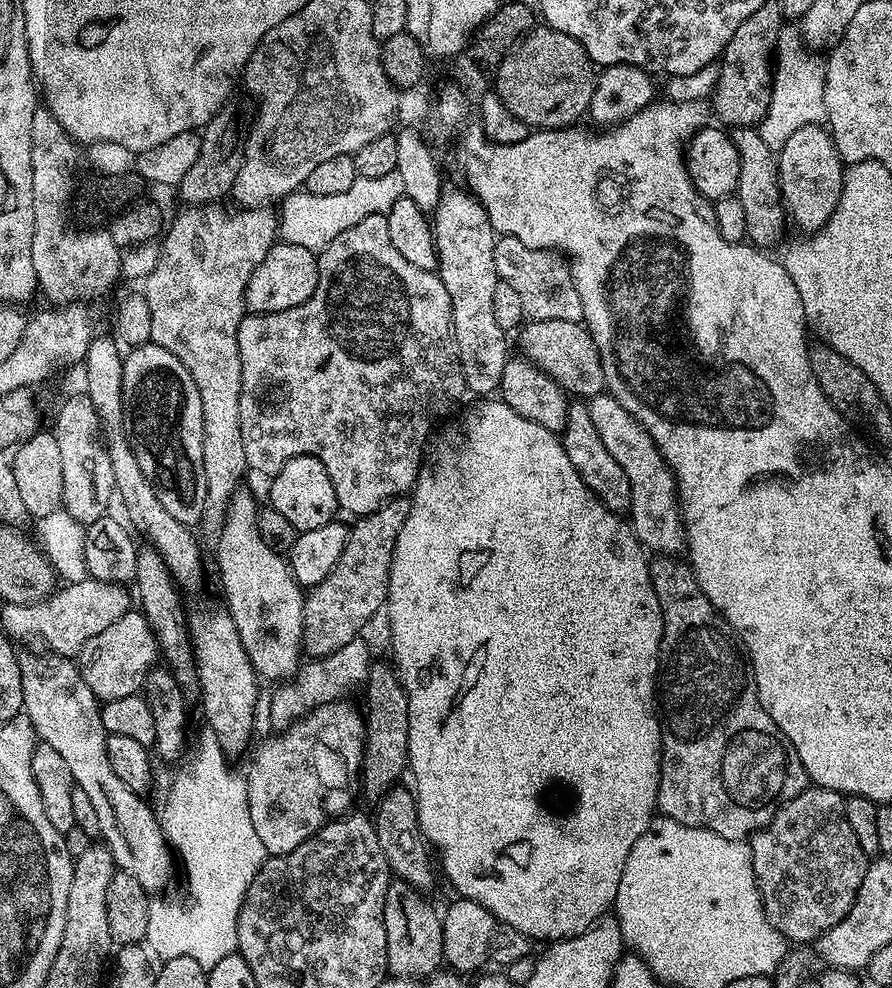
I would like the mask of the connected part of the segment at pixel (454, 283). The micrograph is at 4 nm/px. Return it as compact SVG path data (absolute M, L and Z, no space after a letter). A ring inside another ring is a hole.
M445 187L440 194L440 201L431 215L432 236L436 240L436 266L442 286L446 286L446 294L450 294L452 307L452 338L456 342L456 353L460 355L460 365L464 375L464 387L476 398L488 398L499 389L502 382L502 366L510 359L506 330L498 326L494 318L494 286L498 279L494 266L494 246L498 233L492 229L486 210L475 196L463 187Z

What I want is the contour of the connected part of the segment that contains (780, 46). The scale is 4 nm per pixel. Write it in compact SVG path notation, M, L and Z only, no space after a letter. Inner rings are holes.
M786 26L778 34L772 74L772 97L768 112L758 125L762 142L766 142L774 150L780 149L788 141L790 134L802 130L802 126L823 125L828 119L824 101L826 64L821 57L819 60L816 56L819 55L805 44L799 27Z

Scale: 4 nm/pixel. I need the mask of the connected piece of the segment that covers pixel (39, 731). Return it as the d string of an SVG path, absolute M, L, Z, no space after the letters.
M25 655L21 659L23 715L30 718L37 737L62 754L73 785L90 797L98 817L99 839L107 844L117 869L138 878L149 894L163 893L160 891L172 880L174 853L160 829L157 813L145 797L130 790L114 774L114 766L110 766L110 756L106 754L109 735L102 726L102 704L90 686L86 686L79 667L69 657L45 655Z

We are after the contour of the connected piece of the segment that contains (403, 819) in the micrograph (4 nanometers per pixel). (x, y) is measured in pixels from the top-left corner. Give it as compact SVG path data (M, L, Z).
M397 786L391 788L381 800L375 801L374 823L378 834L378 846L382 846L382 854L386 854L388 871L395 879L405 880L418 891L427 893L428 887L435 882L432 873L434 860L428 857L429 845L420 835L420 823L416 817L416 797L411 787Z

